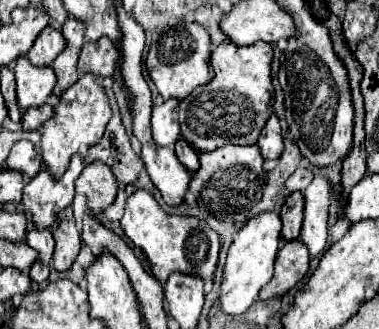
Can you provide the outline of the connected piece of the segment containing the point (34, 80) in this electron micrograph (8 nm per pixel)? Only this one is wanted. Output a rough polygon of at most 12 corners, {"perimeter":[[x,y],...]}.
{"perimeter":[[17,58],[17,102],[43,106],[55,86],[51,66]]}

